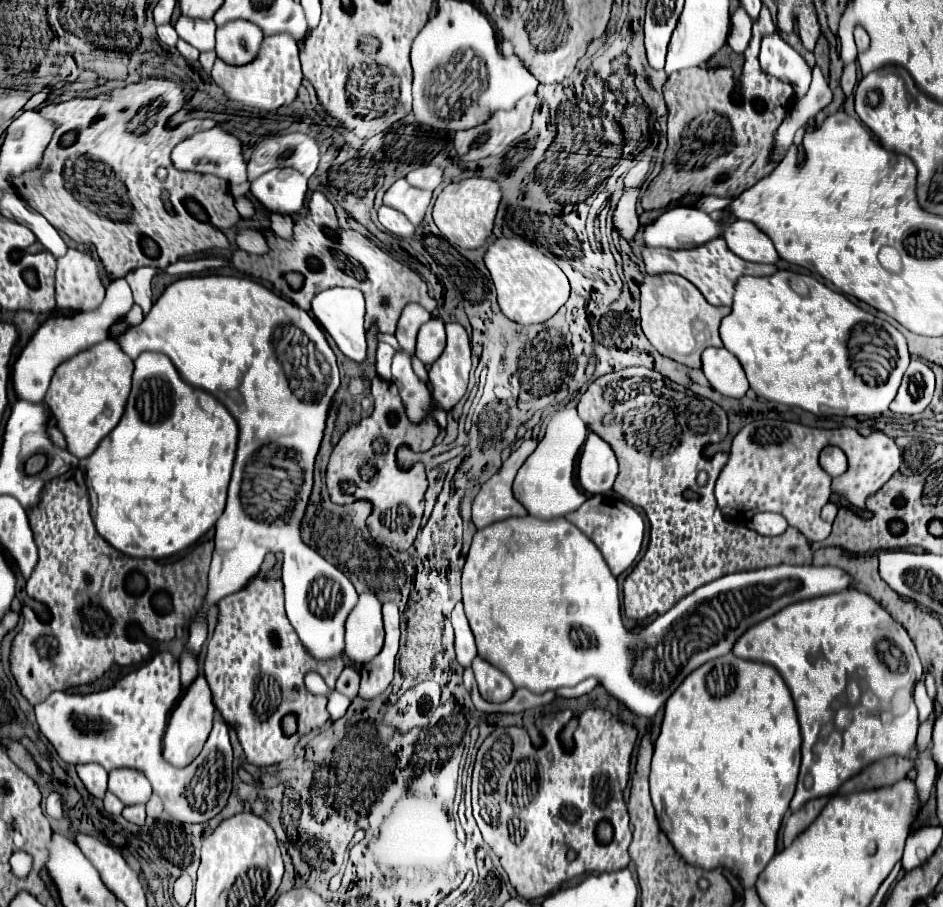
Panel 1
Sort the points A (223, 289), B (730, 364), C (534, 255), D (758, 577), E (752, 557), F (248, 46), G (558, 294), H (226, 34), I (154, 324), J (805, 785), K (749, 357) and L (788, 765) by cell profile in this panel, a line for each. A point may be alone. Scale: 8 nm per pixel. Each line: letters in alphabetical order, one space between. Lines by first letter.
A I
B
C G
D
E
F H
J
K
L

